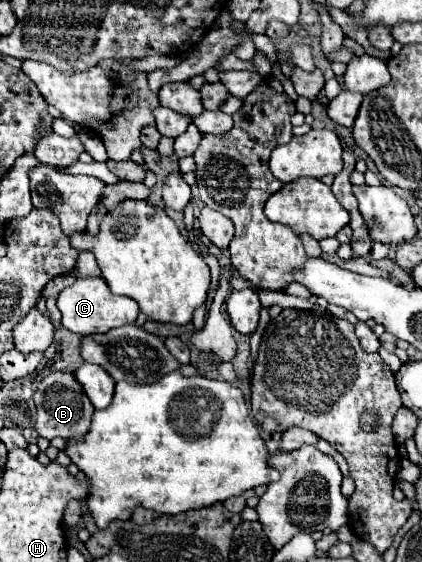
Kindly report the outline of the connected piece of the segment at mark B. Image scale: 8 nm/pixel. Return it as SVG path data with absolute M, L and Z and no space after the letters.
M53 372L53 374L45 376L37 386L35 404L37 404L35 430L37 430L39 436L43 436L47 440L51 440L55 436L61 436L61 438L69 440L69 438L85 436L89 432L95 408L89 402L83 388L79 386L79 382L73 378L73 374L69 374L69 372Z

